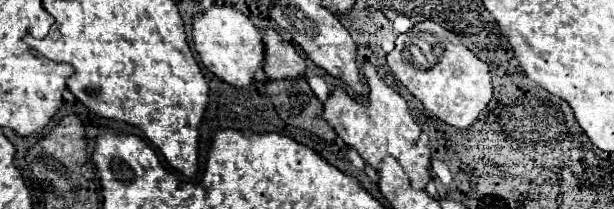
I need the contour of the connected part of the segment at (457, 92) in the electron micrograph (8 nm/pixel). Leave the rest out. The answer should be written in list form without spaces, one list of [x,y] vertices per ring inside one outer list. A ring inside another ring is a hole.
[[[434,21],[416,23],[408,33],[398,35],[396,47],[388,53],[394,77],[438,119],[458,129],[470,127],[492,99],[488,65],[482,63],[460,39]]]

